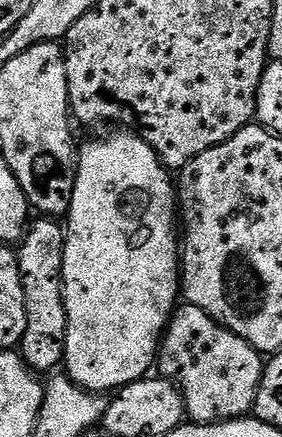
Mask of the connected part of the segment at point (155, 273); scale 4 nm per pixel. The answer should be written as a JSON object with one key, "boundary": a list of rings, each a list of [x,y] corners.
{"boundary":[[[112,131],[105,141],[88,141],[79,146],[76,162],[76,186],[72,196],[70,210],[70,255],[64,259],[64,302],[66,303],[66,351],[64,352],[63,368],[72,382],[92,393],[111,394],[125,385],[142,381],[153,372],[158,361],[160,342],[168,321],[178,305],[182,293],[180,270],[182,268],[182,249],[178,244],[178,189],[170,178],[169,170],[164,168],[160,157],[140,137],[131,131]]]}

